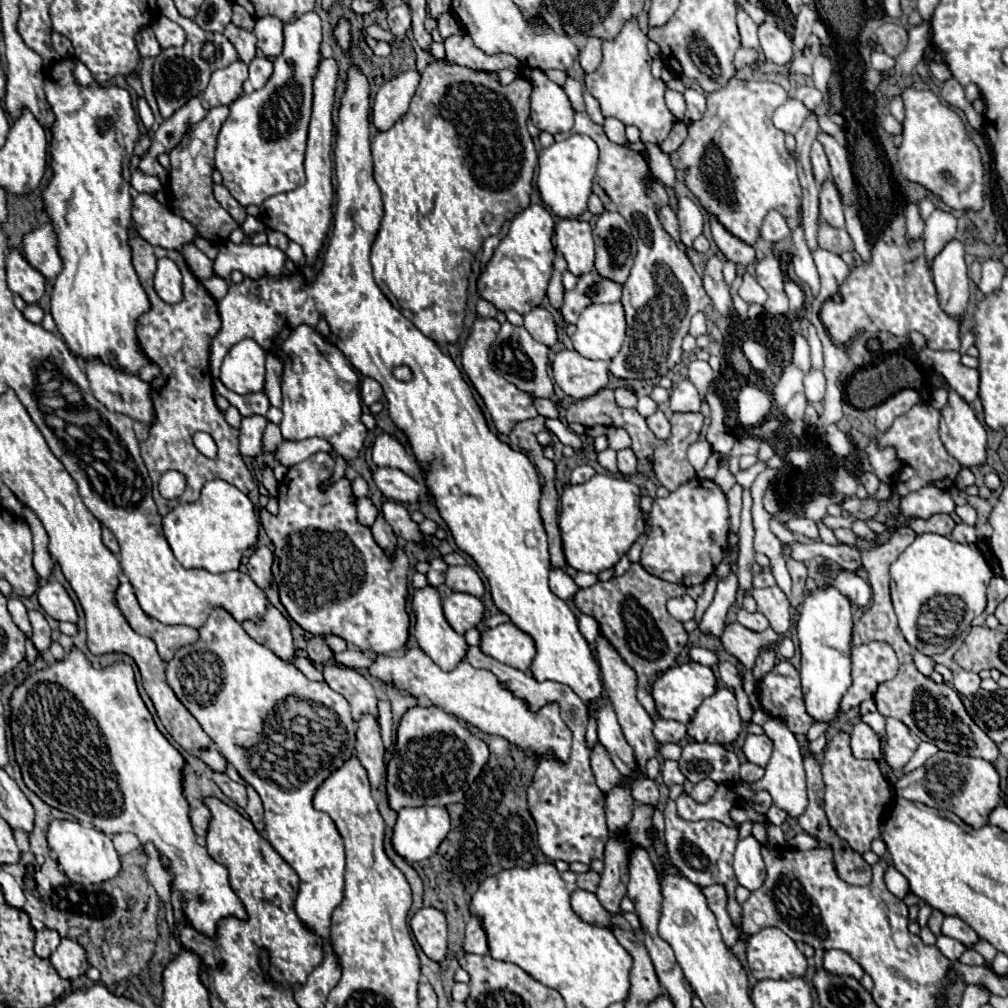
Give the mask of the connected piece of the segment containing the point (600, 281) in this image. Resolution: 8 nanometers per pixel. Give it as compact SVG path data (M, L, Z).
M590 271L578 277L578 283L572 291L564 293L564 303L560 311L566 323L576 323L584 307L592 303L620 301L620 293L622 285L616 285L616 281L608 281L606 277L600 277L600 273Z

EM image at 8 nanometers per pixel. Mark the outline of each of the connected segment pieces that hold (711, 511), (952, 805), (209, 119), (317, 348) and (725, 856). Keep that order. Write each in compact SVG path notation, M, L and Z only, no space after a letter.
M690 479L666 499L654 499L650 511L652 531L642 547L640 565L664 581L680 585L704 583L728 549L728 503L724 491L710 479Z
M938 751L920 769L898 777L894 791L896 791L896 795L900 795L904 799L920 801L930 807L952 811L964 823L978 829L986 823L988 813L996 807L996 803L1000 799L1000 785L998 783L1000 783L1000 777L998 777L992 763L988 763L984 759L962 757L956 753Z
M214 107L208 111L208 115L190 127L186 137L180 141L180 145L170 153L170 181L168 181L168 195L170 195L170 209L190 221L200 237L206 241L212 241L216 245L222 245L228 241L232 229L238 229L236 221L216 203L212 195L212 169L214 169L214 151L216 151L216 137L220 131L220 125L228 117L228 107Z
M300 325L296 327L288 339L282 343L280 361L284 363L284 373L282 373L282 413L284 419L280 423L282 437L286 441L304 441L310 437L320 437L326 439L332 445L332 459L344 457L346 461L352 461L358 457L358 453L364 447L366 439L366 427L362 423L362 407L360 407L360 379L358 373L354 371L352 363L344 357L344 353L328 343L314 327L310 325Z
M672 799L666 801L664 805L664 817L666 817L666 849L668 857L678 871L688 877L692 883L698 887L708 887L708 885L724 885L728 893L728 913L734 921L734 925L740 925L740 913L742 907L734 899L734 891L738 887L734 871L732 871L732 857L734 849L738 843L738 829L736 827L726 827L720 821L684 821L676 813L676 803Z

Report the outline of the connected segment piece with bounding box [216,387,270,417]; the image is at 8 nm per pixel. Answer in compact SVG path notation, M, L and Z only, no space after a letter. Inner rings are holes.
M218 387L216 393L224 395L224 397L230 401L230 405L234 405L234 407L242 413L242 417L266 415L266 411L268 411L268 407L270 407L270 401L268 401L268 397L266 397L262 391L260 391L260 393L250 393L248 397L240 397L238 393L228 391L226 387Z

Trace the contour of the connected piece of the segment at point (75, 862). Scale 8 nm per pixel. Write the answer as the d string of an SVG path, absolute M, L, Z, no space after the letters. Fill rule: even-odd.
M56 819L50 823L46 837L48 837L50 849L56 855L60 869L74 883L84 883L84 885L102 883L102 881L116 877L116 873L120 871L120 859L118 859L118 853L112 845L110 837L94 827L86 827L80 821L66 821L66 819L58 821Z

